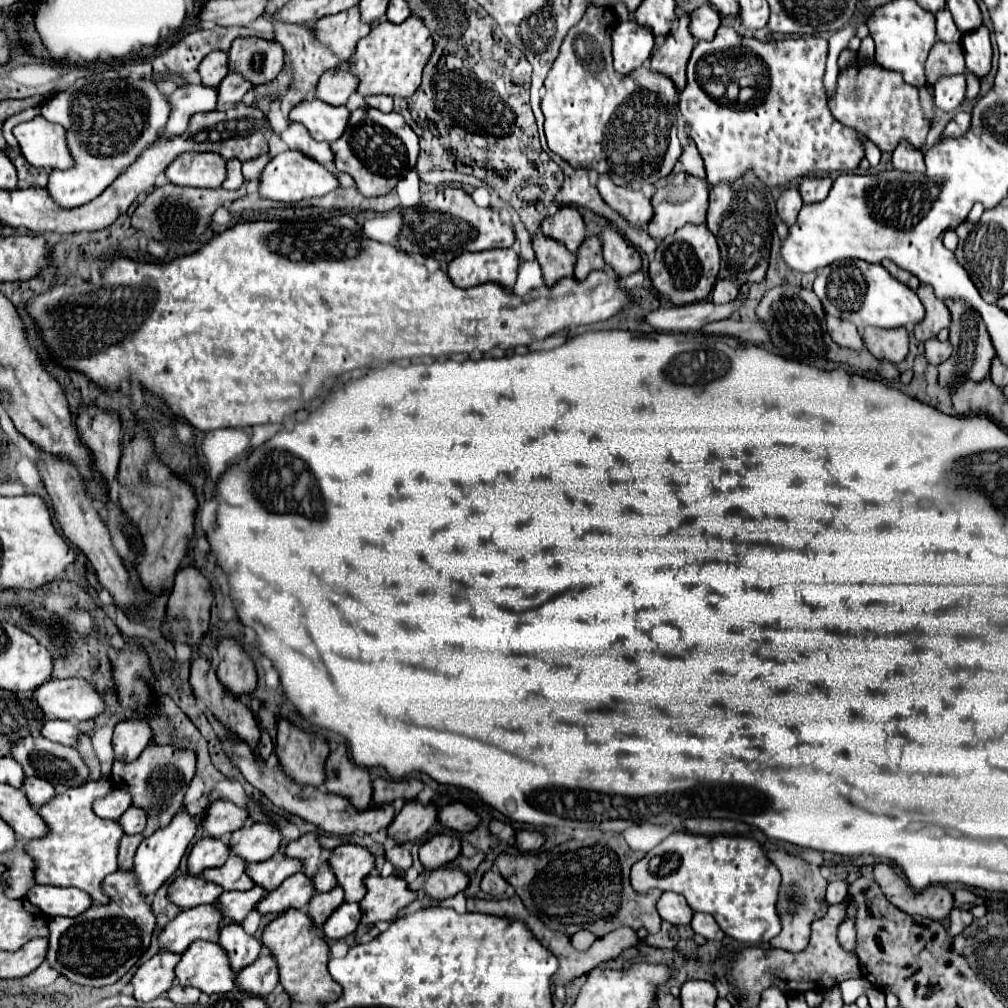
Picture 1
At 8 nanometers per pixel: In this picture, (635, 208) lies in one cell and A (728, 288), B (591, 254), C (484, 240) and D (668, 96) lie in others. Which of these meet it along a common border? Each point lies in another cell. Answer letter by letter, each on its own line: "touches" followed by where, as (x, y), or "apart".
A: apart
B: apart
C: apart
D: touches (621, 185)

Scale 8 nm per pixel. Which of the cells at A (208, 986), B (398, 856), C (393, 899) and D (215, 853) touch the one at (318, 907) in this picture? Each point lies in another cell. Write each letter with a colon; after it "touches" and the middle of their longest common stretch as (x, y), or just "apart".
A: apart
B: apart
C: apart
D: apart

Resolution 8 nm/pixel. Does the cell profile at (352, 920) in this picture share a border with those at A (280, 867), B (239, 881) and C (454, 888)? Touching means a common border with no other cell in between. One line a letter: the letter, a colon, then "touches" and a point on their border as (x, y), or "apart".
A: apart
B: apart
C: apart

